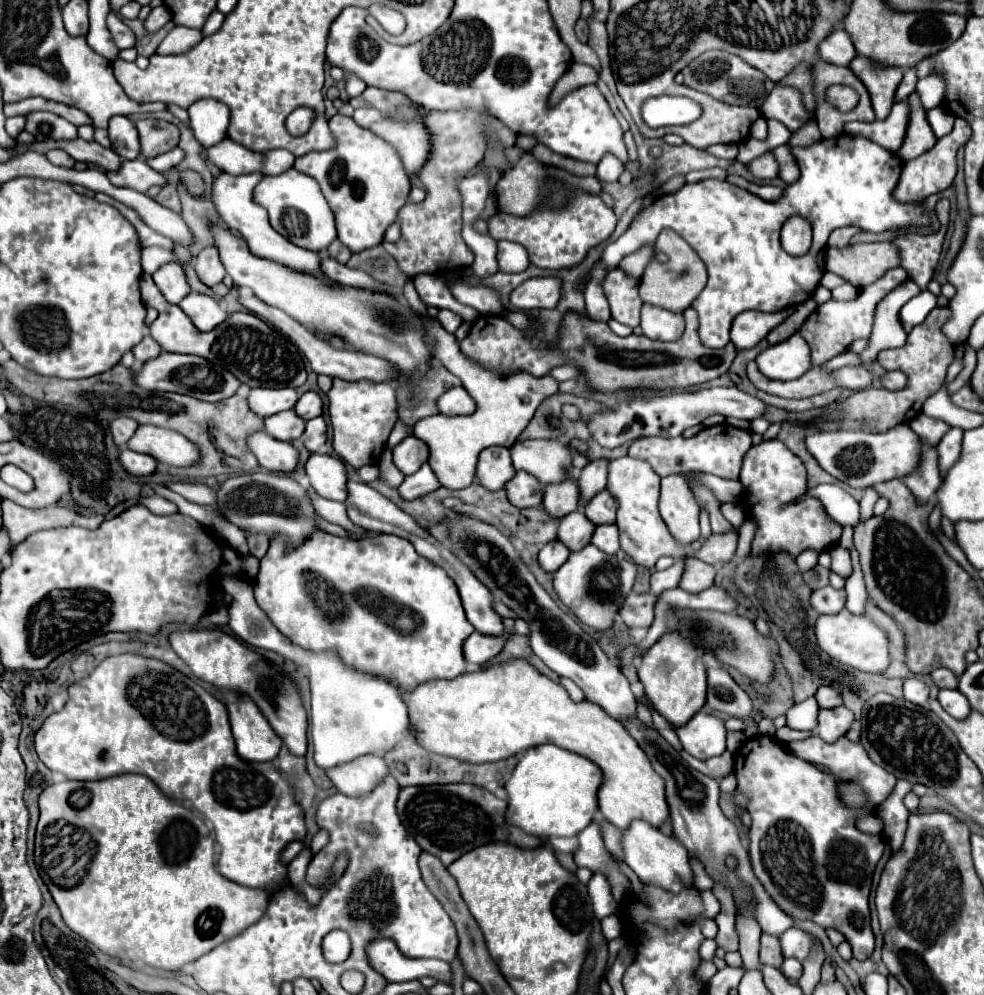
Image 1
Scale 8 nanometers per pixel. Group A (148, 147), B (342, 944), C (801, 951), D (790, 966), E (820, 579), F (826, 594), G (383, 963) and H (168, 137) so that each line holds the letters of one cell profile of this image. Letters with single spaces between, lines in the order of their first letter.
A H
B
C
D
E
F
G

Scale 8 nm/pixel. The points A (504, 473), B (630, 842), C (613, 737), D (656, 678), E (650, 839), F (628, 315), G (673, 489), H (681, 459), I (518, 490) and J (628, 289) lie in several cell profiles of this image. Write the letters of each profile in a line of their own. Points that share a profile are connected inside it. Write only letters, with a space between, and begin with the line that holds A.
A
B E
C
D
F J
G
H
I

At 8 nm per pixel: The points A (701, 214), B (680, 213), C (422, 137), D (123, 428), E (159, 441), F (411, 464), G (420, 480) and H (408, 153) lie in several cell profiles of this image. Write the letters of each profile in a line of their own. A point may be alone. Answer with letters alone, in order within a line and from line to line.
A B
C H
D
E
F
G

